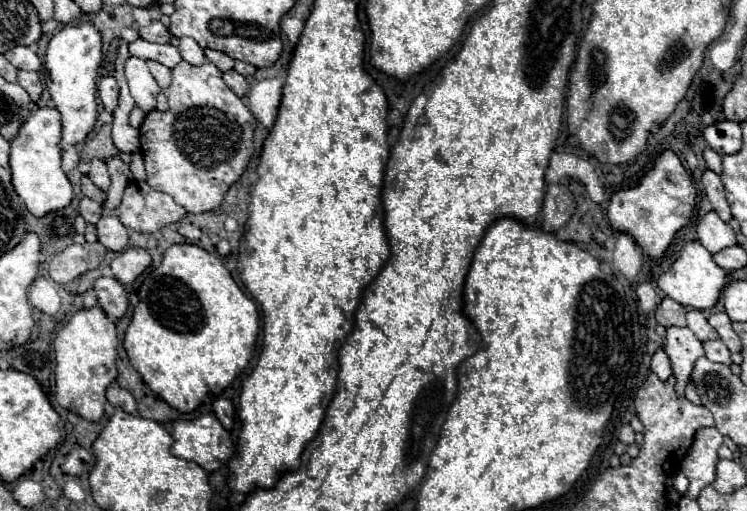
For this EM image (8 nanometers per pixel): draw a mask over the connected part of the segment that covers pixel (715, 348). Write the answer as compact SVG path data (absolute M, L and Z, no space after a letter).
M709 340L703 344L705 346L705 356L713 362L721 362L721 364L727 364L731 366L731 352L727 350L727 346L721 342L721 340Z

